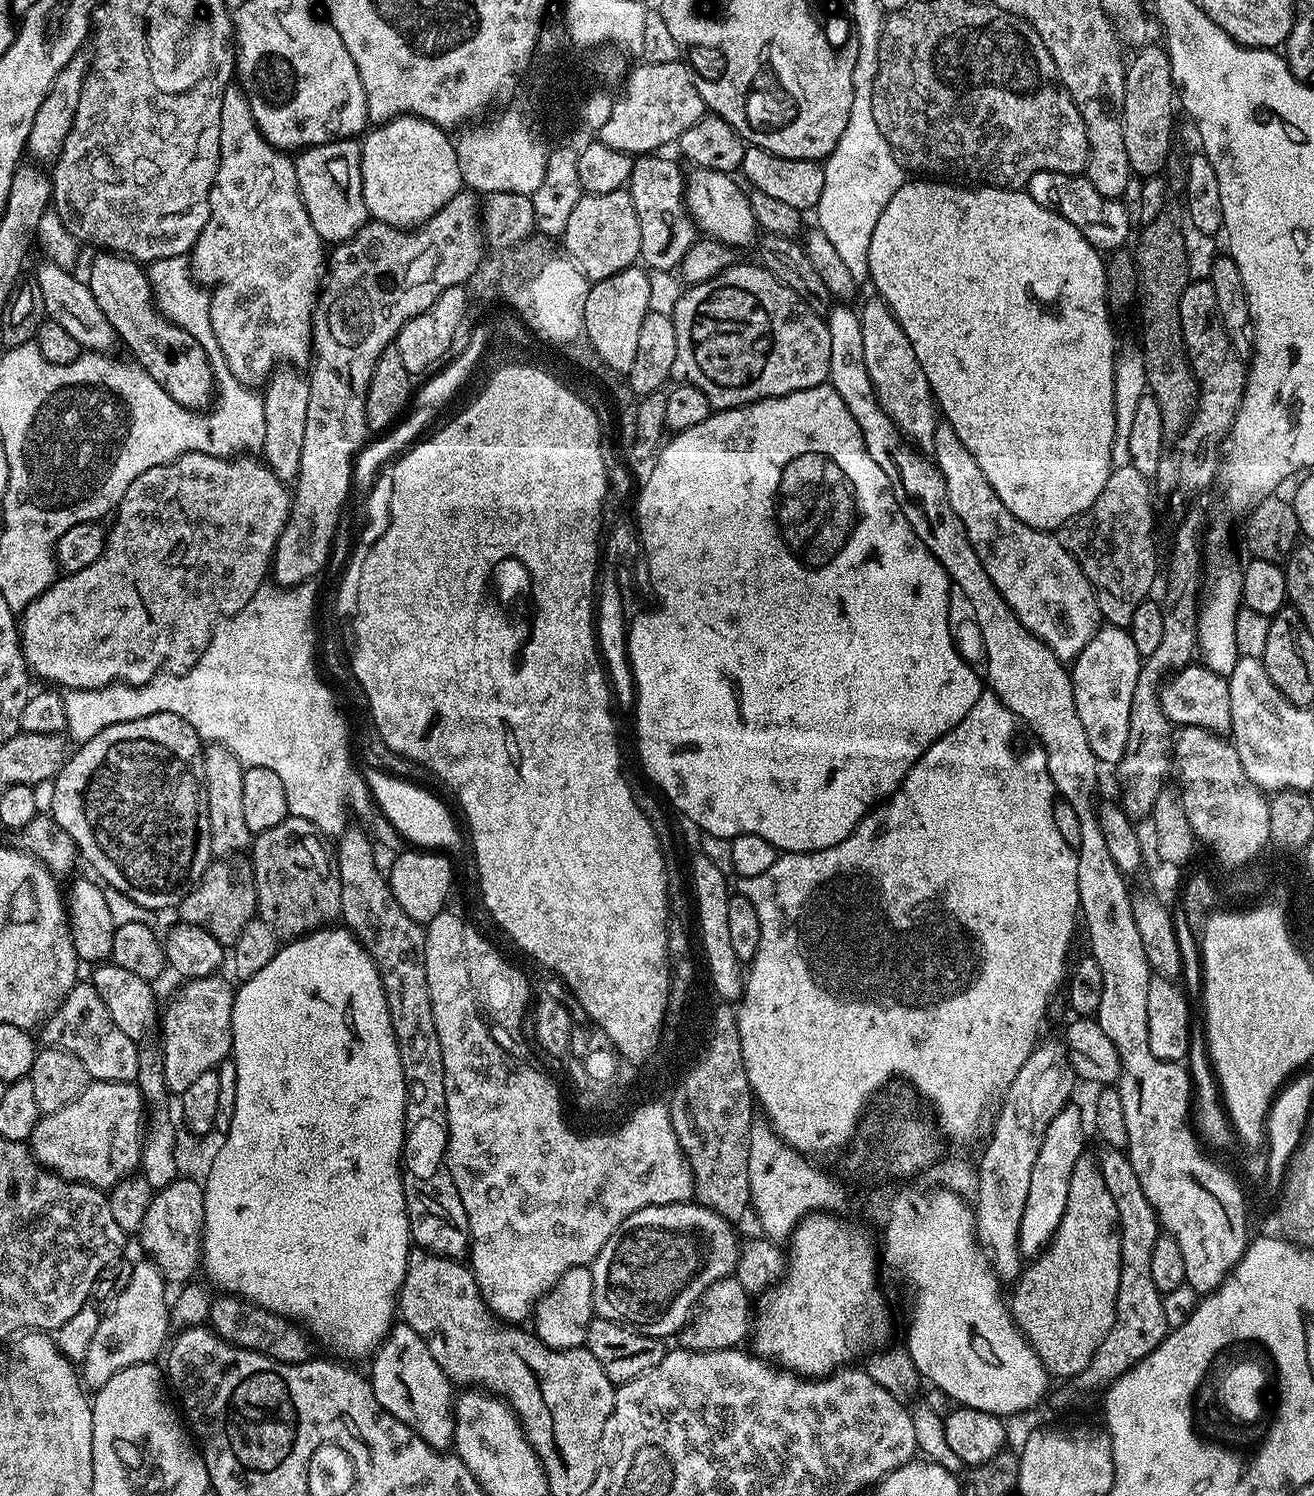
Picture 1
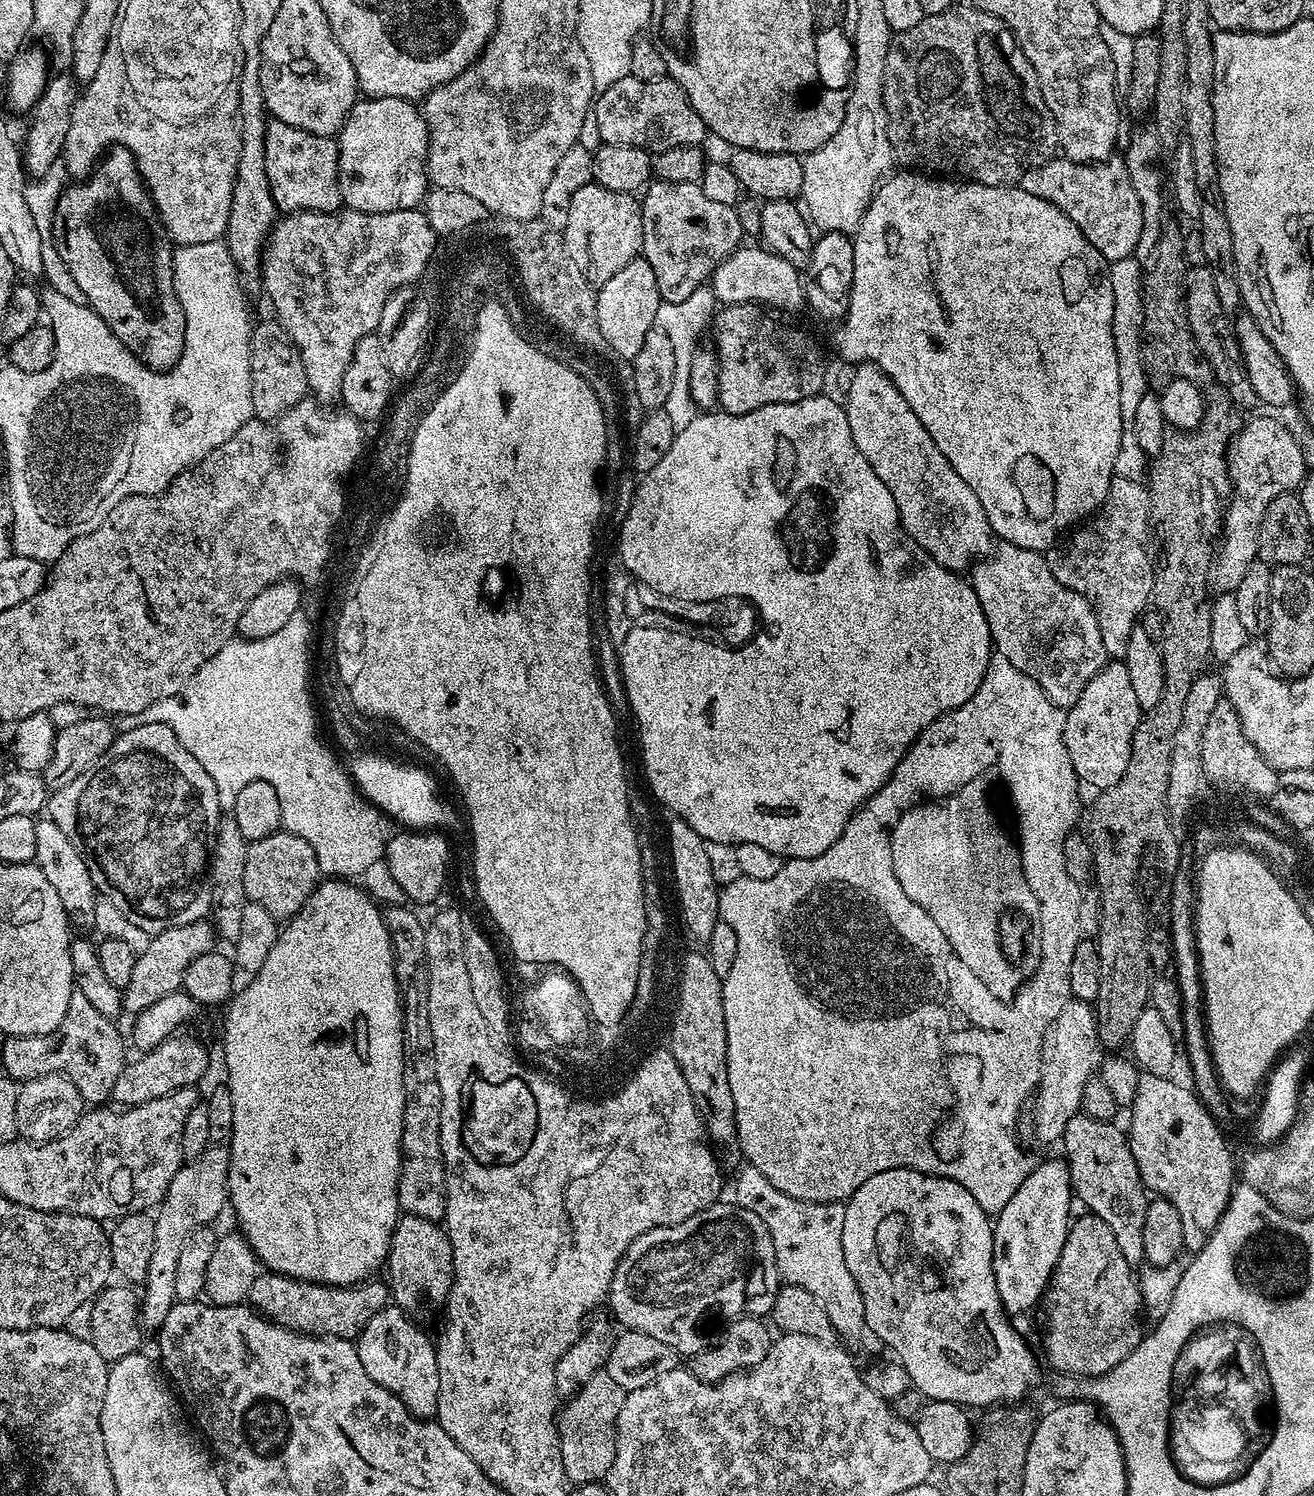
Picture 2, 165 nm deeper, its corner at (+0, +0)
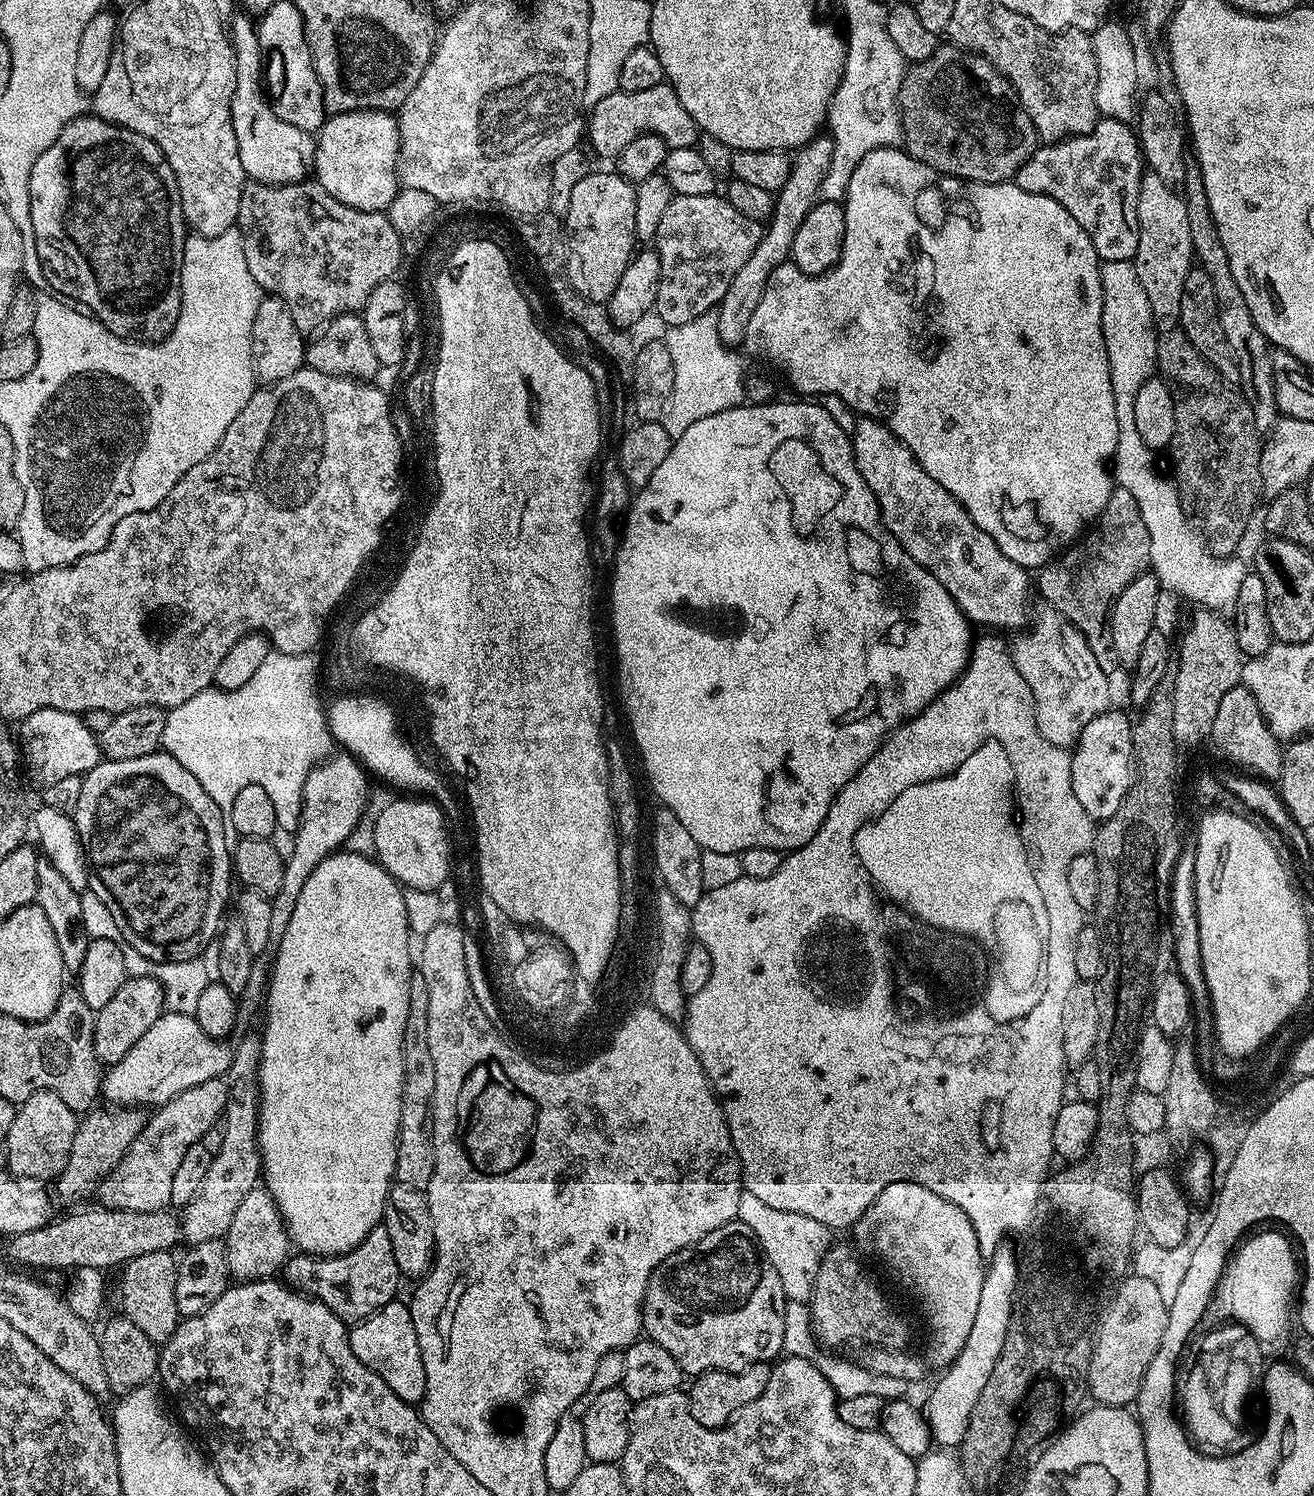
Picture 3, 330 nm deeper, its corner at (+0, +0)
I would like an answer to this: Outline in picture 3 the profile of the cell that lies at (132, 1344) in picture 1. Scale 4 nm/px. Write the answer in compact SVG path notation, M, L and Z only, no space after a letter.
M245 1031L240 1045L237 1043L232 1050L232 1061L226 1073L228 1085L228 1097L222 1123L224 1133L222 1134L222 1146L213 1152L210 1170L206 1170L206 1178L202 1178L202 1186L198 1194L190 1203L183 1205L182 1215L179 1217L182 1240L185 1245L201 1244L211 1240L219 1240L230 1230L230 1222L234 1222L234 1214L241 1204L242 1198L250 1194L252 1188L257 1187L262 1176L262 1165L260 1162L260 1143L258 1142L258 1118L260 1117L260 1055L262 1054L262 1036L259 1031Z

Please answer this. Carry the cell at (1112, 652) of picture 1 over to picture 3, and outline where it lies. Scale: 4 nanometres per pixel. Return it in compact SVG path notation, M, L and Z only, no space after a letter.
M1109 710L1094 718L1082 730L1078 742L1071 749L1070 782L1082 810L1094 822L1108 820L1122 806L1122 798L1132 788L1134 757L1132 755L1132 725L1124 712Z

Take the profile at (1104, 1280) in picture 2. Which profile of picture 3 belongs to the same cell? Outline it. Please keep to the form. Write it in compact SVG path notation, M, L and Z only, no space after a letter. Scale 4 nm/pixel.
M1133 1275L1127 1284L1128 1288L1119 1289L1116 1309L1113 1312L1111 1309L1100 1321L1100 1331L1096 1333L1096 1345L1088 1367L1091 1399L1096 1399L1093 1401L1097 1405L1109 1404L1111 1408L1135 1405L1142 1378L1154 1354L1158 1354L1158 1346L1162 1346L1162 1334L1166 1334L1168 1321L1169 1301L1164 1299L1154 1282L1146 1282L1146 1278Z

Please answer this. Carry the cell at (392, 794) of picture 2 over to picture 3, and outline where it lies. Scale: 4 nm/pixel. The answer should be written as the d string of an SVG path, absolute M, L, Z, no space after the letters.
M342 700L334 706L332 715L327 718L333 741L359 760L373 777L378 776L390 785L408 791L405 793L425 796L438 805L446 804L444 808L452 808L452 800L442 788L440 780L416 762L408 746L396 734L392 716L382 704L370 700Z

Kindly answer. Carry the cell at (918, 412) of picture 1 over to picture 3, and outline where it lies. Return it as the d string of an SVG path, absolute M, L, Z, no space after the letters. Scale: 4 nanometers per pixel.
M860 418L856 421L856 429L850 433L852 437L852 453L856 455L856 465L874 498L880 507L880 518L883 520L886 530L896 539L927 572L934 574L942 586L954 598L954 602L962 610L962 614L973 625L985 624L988 630L1004 630L1000 628L1016 628L1020 630L1029 623L1030 611L1028 612L1028 576L1029 569L1018 566L1018 562L1010 562L1006 554L966 514L966 510L946 490L946 486L938 486L926 470L914 458L914 454L905 444L900 441L889 428L881 424L879 420Z

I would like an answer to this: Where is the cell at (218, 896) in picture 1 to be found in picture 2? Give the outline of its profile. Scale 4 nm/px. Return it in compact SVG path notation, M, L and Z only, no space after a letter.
M207 919L155 933L150 946L146 946L146 950L137 955L134 974L130 974L130 982L122 989L123 1011L137 1014L154 1006L154 1002L158 1002L166 994L181 991L184 986L184 971L188 969L190 962L194 962L194 958L202 954L213 951L217 944L215 927Z

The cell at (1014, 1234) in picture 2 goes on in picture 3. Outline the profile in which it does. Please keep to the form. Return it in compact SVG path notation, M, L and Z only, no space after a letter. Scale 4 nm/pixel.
M1001 1246L987 1261L982 1282L982 1295L978 1297L978 1310L974 1314L974 1326L962 1346L962 1350L956 1355L955 1360L943 1369L944 1377L932 1388L928 1396L928 1408L926 1407L926 1419L928 1429L932 1431L932 1439L941 1449L956 1450L964 1441L964 1435L968 1429L968 1419L974 1410L974 1402L978 1402L978 1394L986 1386L990 1373L994 1371L994 1362L998 1362L998 1354L1002 1354L1002 1346L1006 1346L1006 1334L1012 1317L1012 1301L1020 1282L1020 1270L1018 1256L1011 1252L1008 1246Z

